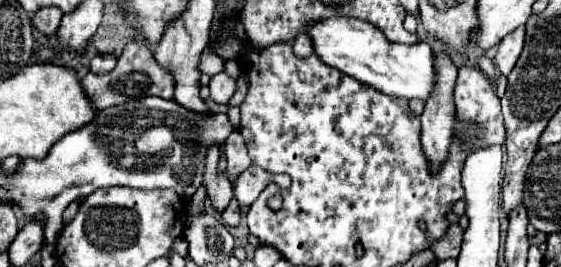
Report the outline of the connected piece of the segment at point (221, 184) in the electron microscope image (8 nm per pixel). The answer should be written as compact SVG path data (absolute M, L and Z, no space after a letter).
M211 146L205 156L205 172L203 172L203 186L207 190L209 200L213 202L215 210L217 210L217 214L221 214L225 210L225 206L229 204L229 200L233 196L233 186L231 186L227 174L217 172L219 158L221 158L221 148Z

